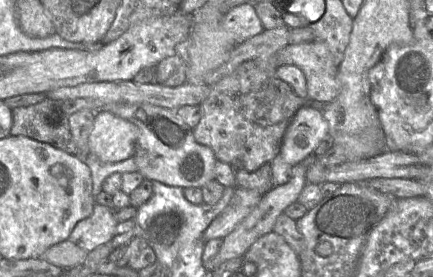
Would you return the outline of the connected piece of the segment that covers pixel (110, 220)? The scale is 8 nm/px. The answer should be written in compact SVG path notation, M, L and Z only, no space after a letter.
M95 203L92 214L76 223L68 240L90 252L110 242L115 235L117 224L113 208Z

